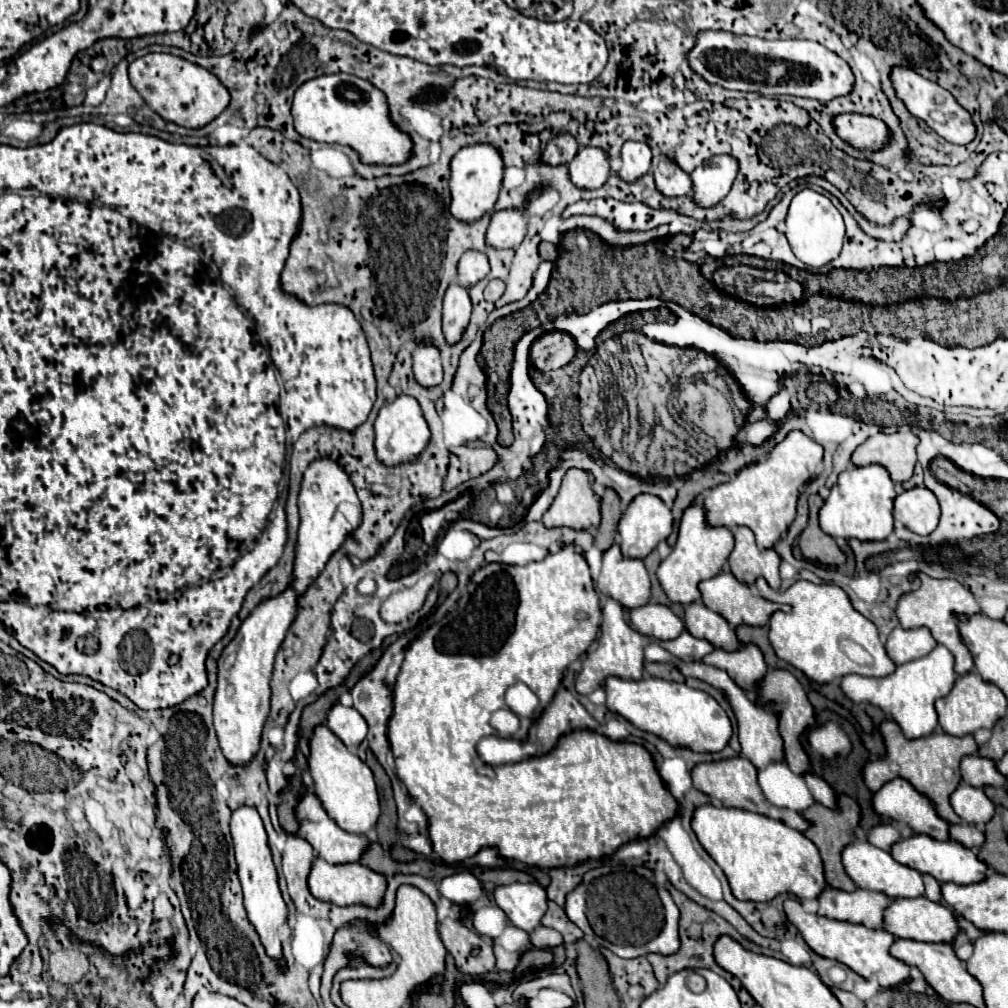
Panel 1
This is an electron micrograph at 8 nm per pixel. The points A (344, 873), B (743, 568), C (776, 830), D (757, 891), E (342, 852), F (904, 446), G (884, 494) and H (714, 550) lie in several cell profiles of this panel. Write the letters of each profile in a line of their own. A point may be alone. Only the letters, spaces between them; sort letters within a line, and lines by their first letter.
A
B
C D
E
F
G
H

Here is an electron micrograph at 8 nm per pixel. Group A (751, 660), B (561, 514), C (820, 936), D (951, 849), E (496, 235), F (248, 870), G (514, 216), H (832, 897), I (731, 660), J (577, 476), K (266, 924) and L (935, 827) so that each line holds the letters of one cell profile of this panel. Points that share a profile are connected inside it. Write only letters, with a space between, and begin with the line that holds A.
A I
B J
C
D
E G
F K
H
L

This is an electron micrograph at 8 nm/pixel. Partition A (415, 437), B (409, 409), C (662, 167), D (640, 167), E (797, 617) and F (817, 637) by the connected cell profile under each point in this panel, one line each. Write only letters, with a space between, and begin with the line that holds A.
A B
C
D
E F

